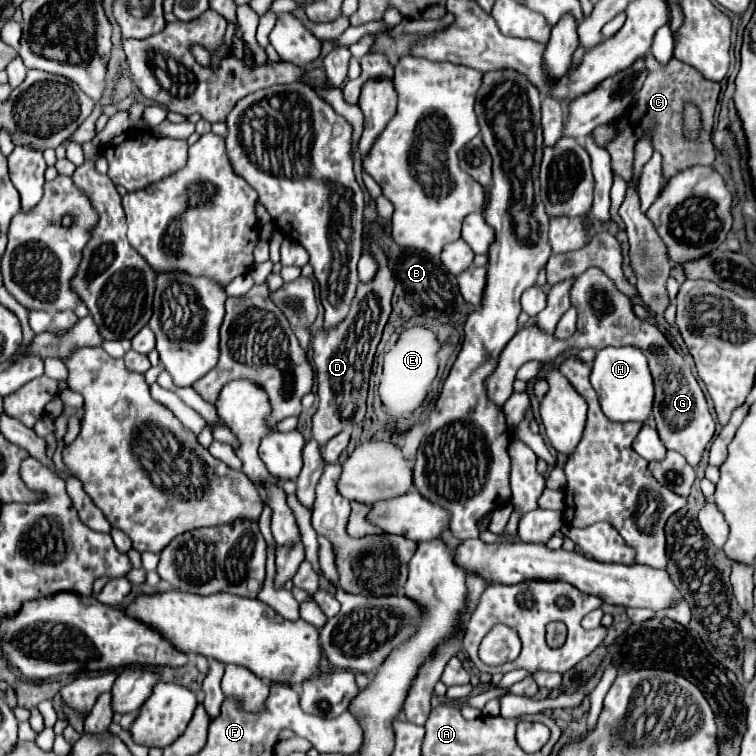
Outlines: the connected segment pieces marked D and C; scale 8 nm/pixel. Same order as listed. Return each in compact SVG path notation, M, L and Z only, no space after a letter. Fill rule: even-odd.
M372 243L370 245L376 259L380 259L380 271L376 279L368 285L360 283L356 299L352 301L352 313L348 319L332 329L320 331L312 337L314 347L314 369L318 381L318 411L312 417L312 435L320 445L326 445L332 437L346 429L346 423L360 423L366 415L366 395L368 395L368 377L372 371L372 357L376 345L382 337L382 329L390 317L390 299L394 291L394 277L386 265L384 253Z
M650 53L644 57L644 63L648 69L648 77L646 77L642 89L634 95L630 107L620 117L606 123L608 127L612 127L616 131L616 137L606 145L606 151L612 157L614 175L628 181L632 177L632 169L634 169L634 147L642 135L650 135L654 151L658 151L662 155L662 177L664 177L662 185L666 187L668 179L674 177L676 173L684 171L684 167L710 165L714 161L716 153L708 139L708 131L712 129L712 115L714 115L714 109L718 103L720 85L704 79L694 67L690 67L674 57L666 65L662 65ZM688 103L694 103L700 109L702 137L698 141L690 141L684 135L684 107Z

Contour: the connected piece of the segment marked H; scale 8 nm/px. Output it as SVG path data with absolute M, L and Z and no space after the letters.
M606 347L596 353L590 375L592 387L598 393L602 411L612 421L644 423L654 405L654 379L648 369L648 359L636 347Z

